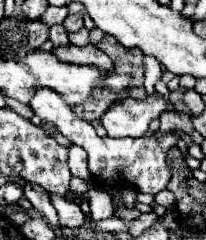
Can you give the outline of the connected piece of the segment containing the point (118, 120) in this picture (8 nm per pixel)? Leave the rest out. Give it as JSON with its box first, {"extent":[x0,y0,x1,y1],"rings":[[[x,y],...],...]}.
{"extent":[100,97,170,137],"rings":[[[124,97],[116,101],[102,117],[100,123],[110,137],[142,137],[148,131],[152,119],[160,117],[160,113],[168,107],[170,101],[162,97],[146,97],[136,101],[132,97]]]}

